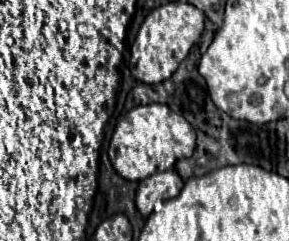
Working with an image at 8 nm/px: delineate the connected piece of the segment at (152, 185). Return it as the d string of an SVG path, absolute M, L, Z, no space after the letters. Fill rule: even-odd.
M176 170L157 172L139 183L135 204L143 216L162 210L164 199L176 197L183 181Z

